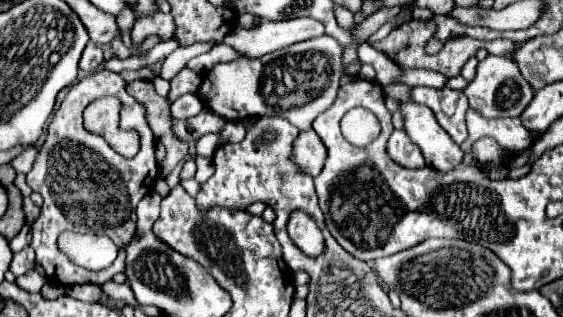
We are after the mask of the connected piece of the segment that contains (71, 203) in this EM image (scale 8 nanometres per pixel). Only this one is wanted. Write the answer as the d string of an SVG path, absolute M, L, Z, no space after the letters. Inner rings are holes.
M100 69L90 73L88 77L80 79L68 93L66 99L62 101L60 109L54 113L54 119L48 127L48 135L46 141L34 161L32 171L26 175L26 183L32 187L32 191L38 191L44 197L44 205L40 211L40 217L32 223L32 249L36 251L36 263L40 263L44 267L44 273L50 281L56 281L60 285L86 285L86 283L106 283L112 281L112 277L116 273L124 273L126 269L126 245L132 239L132 233L136 231L136 205L138 201L152 189L156 177L158 177L158 165L154 159L154 133L148 129L148 121L146 121L146 107L140 105L126 89L126 81L118 73ZM98 95L116 95L122 103L120 110L121 124L127 130L135 130L140 133L140 151L136 157L126 159L122 155L118 155L100 135L90 133L84 123L82 123L82 109L94 101ZM62 231L78 231L78 233L100 233L100 235L110 235L110 239L114 241L114 245L118 247L118 257L116 261L104 269L104 271L88 271L82 269L74 263L70 263L70 259L66 259L58 247L56 247L56 239Z

